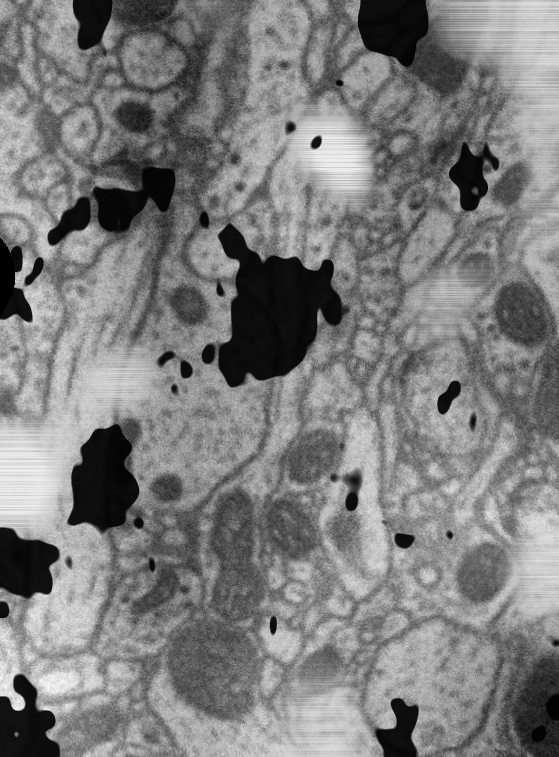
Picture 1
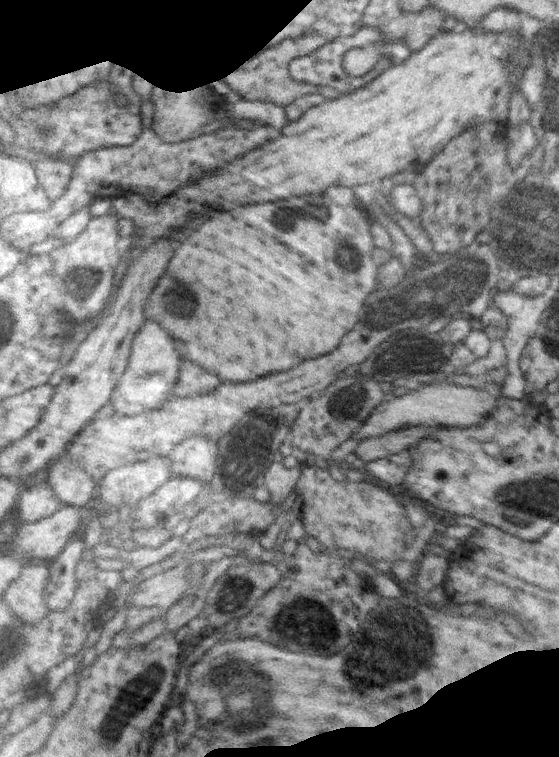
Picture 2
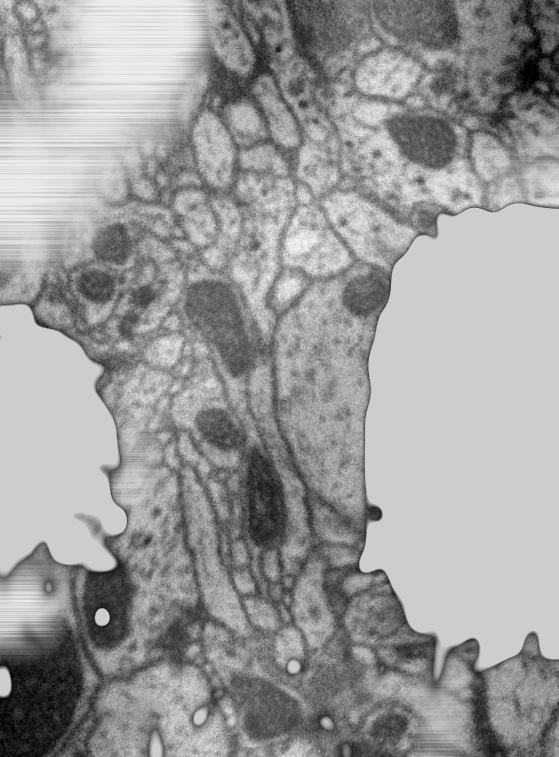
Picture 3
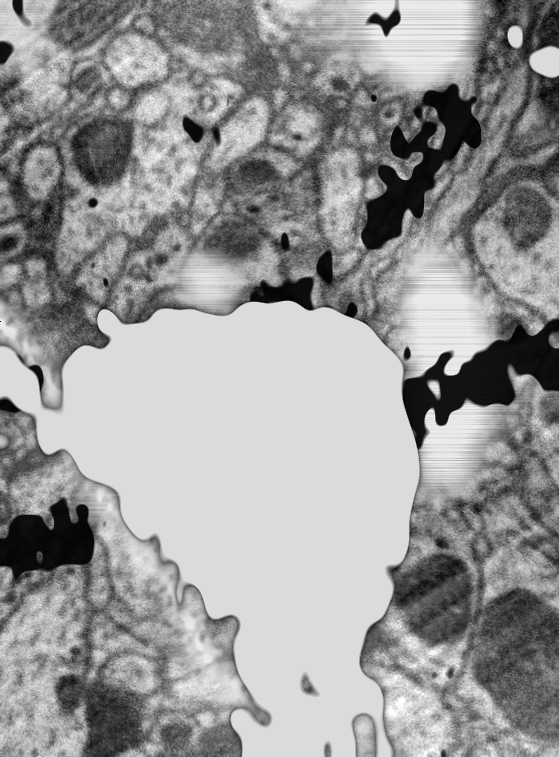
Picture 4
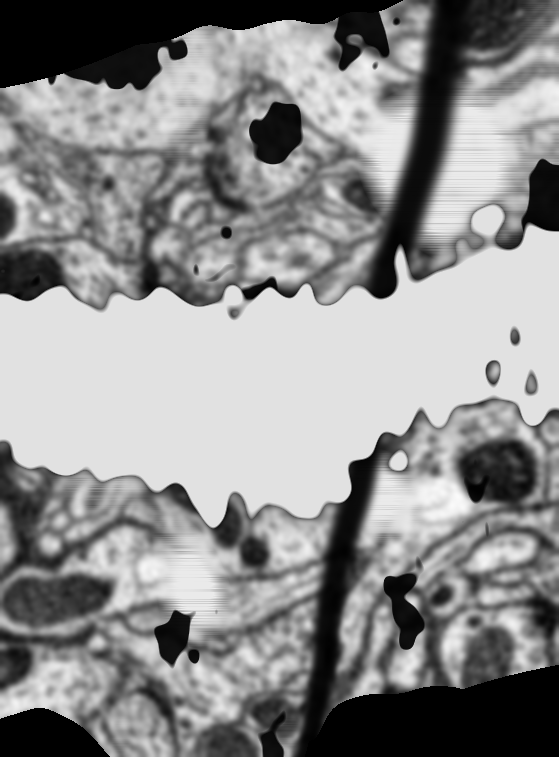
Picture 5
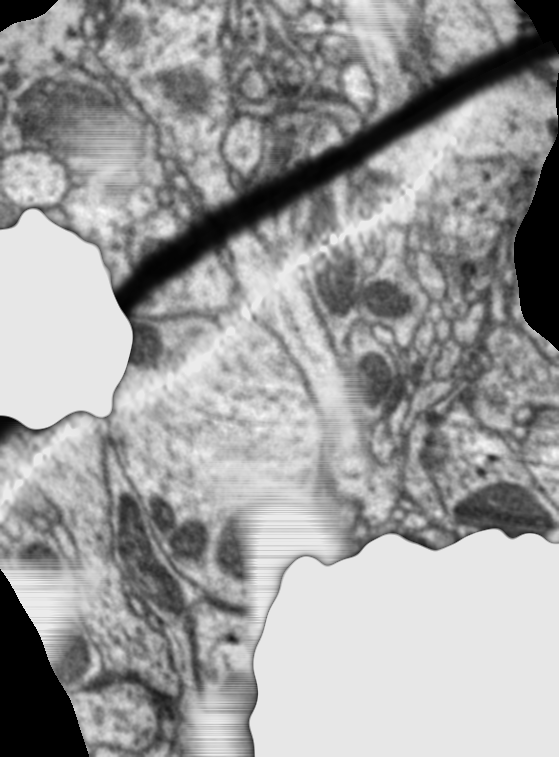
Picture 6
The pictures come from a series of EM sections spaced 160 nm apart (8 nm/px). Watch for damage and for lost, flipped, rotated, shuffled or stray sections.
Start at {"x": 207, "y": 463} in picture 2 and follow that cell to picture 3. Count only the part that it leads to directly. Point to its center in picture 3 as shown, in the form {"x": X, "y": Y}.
{"x": 217, "y": 253}

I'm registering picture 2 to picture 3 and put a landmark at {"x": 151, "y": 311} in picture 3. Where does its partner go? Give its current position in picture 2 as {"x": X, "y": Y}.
{"x": 255, "y": 520}

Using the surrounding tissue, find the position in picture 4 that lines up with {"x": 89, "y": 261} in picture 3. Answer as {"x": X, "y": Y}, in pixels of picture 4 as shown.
{"x": 452, "y": 249}

